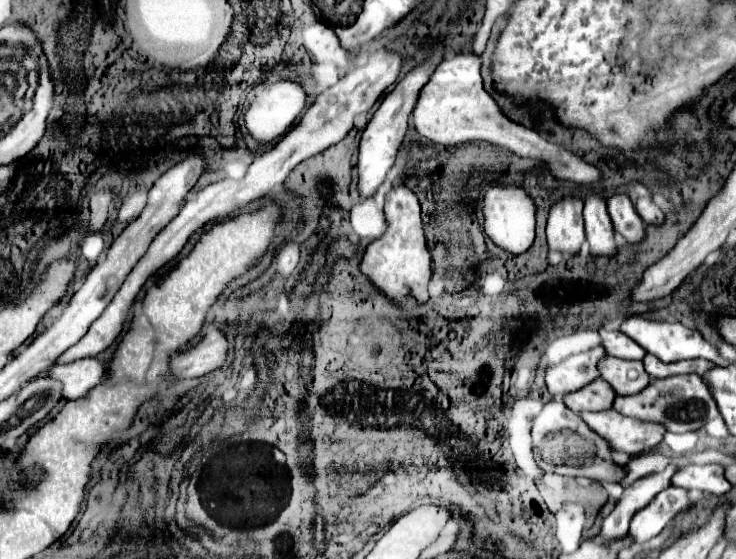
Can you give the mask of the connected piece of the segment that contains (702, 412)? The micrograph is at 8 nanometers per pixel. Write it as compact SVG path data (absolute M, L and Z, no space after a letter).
M672 375L666 379L652 379L648 387L644 387L636 395L616 395L614 411L626 417L640 419L640 421L658 423L666 431L672 431L672 433L696 431L702 425L706 425L706 421L720 415L700 375Z

